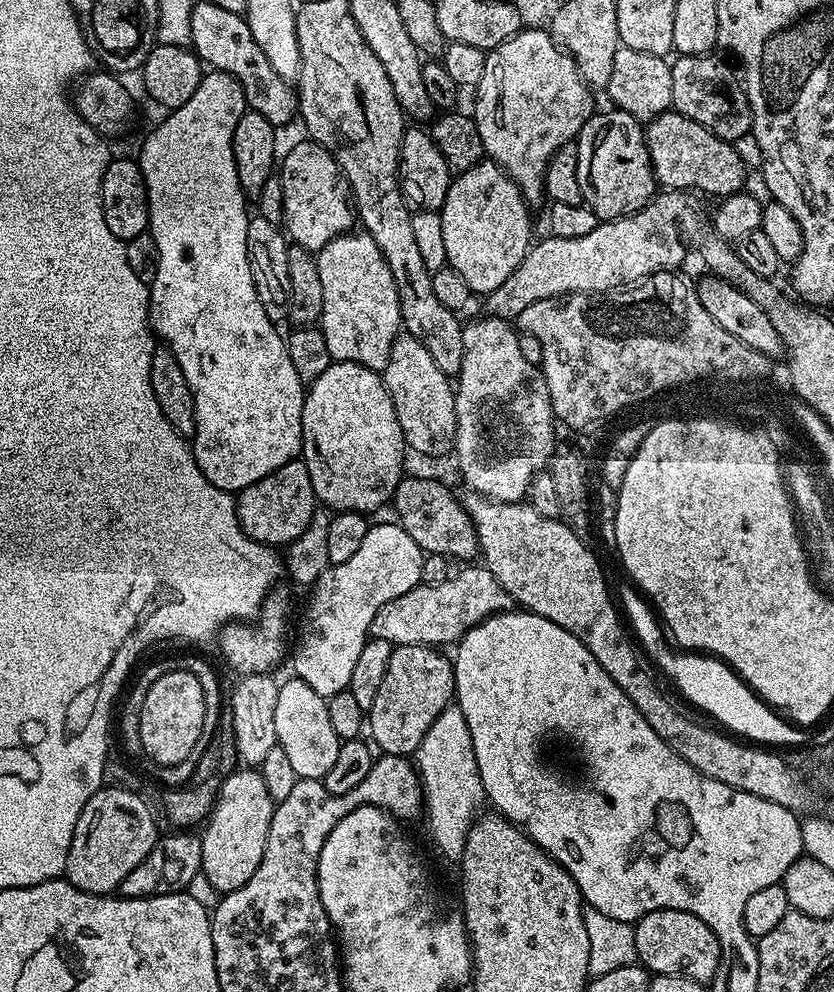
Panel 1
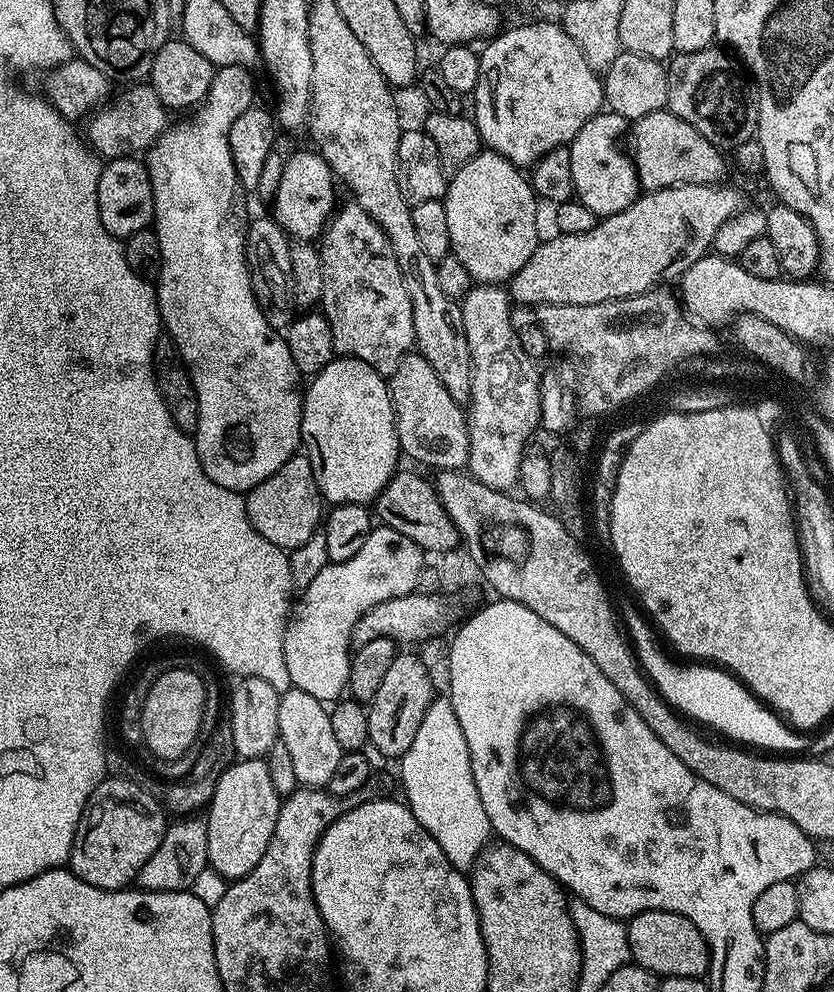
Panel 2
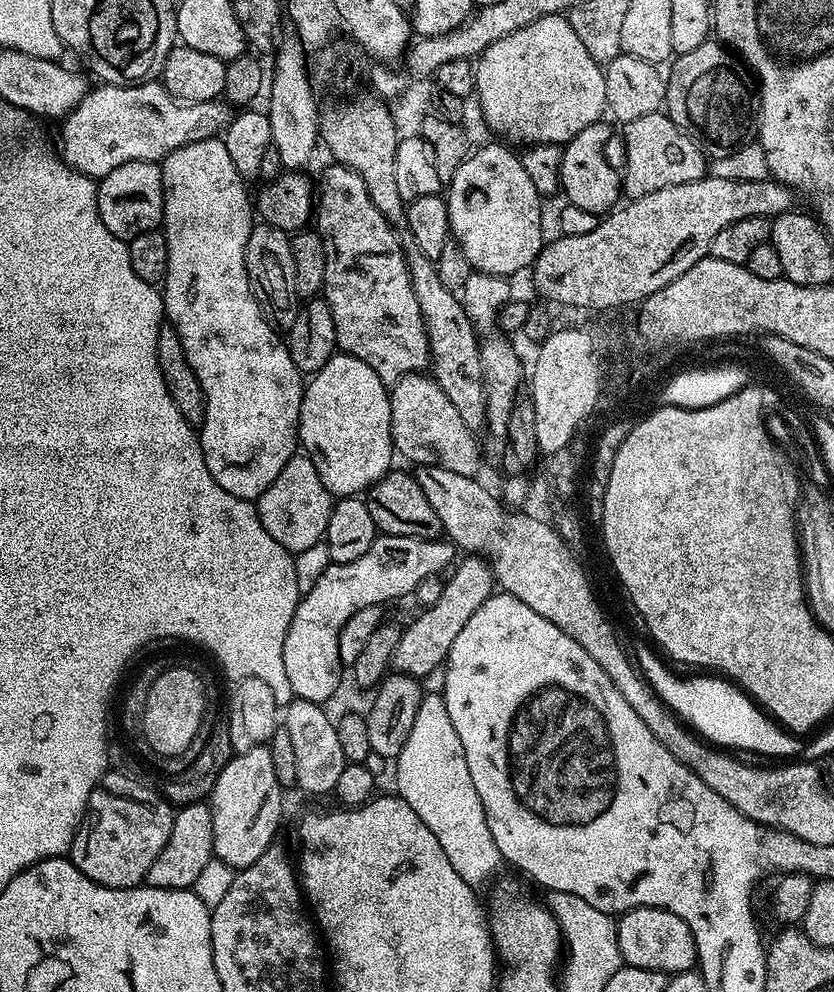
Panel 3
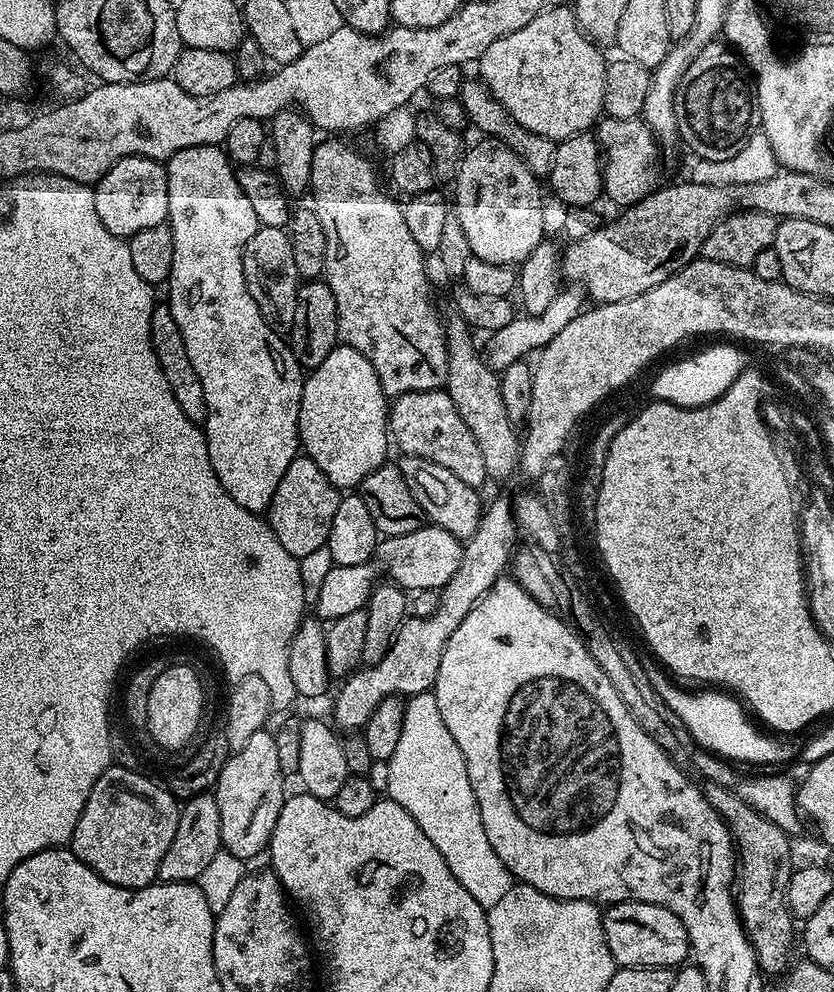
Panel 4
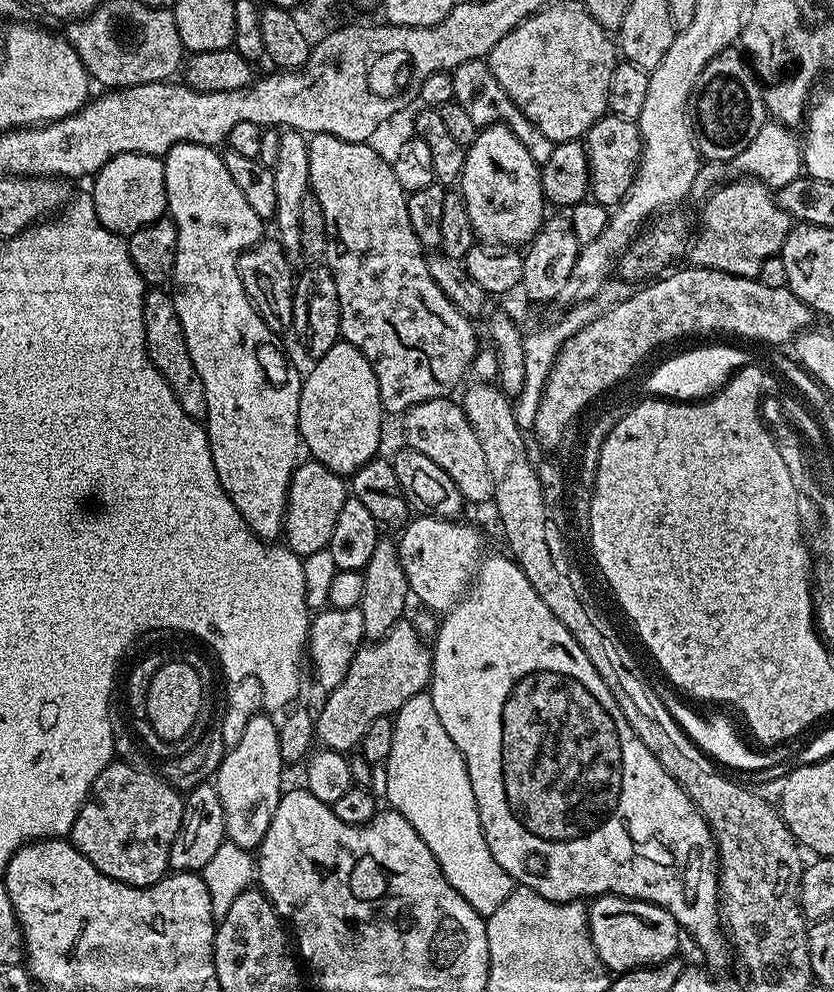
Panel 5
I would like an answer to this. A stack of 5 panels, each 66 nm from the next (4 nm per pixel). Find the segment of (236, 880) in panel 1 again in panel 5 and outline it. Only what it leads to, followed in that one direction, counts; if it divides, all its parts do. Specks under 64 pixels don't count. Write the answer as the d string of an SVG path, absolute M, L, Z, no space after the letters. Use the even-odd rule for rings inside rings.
M268 714L250 718L238 746L225 751L224 761L216 769L214 777L218 798L222 798L227 840L249 850L259 849L262 838L266 838L266 830L270 830L274 810L278 810L282 795L280 779L284 771L286 765L282 750L278 750L277 721Z

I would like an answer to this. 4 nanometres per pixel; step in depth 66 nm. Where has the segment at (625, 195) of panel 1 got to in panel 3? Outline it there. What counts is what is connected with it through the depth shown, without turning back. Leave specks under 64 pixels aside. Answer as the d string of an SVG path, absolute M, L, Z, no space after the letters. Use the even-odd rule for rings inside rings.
M601 122L586 126L582 134L578 134L563 145L564 157L560 171L560 187L563 199L574 206L582 206L582 210L590 210L597 214L607 213L617 207L622 196L622 176L612 169L610 161L604 157L604 143L611 138L612 132Z

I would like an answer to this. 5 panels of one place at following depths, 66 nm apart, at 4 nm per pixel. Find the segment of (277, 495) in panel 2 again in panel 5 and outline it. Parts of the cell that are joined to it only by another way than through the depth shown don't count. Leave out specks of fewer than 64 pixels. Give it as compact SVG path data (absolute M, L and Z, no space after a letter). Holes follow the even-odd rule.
M311 458L297 463L288 487L288 505L284 507L283 543L301 558L327 549L330 534L334 534L334 522L338 522L338 513L349 499L345 477Z

